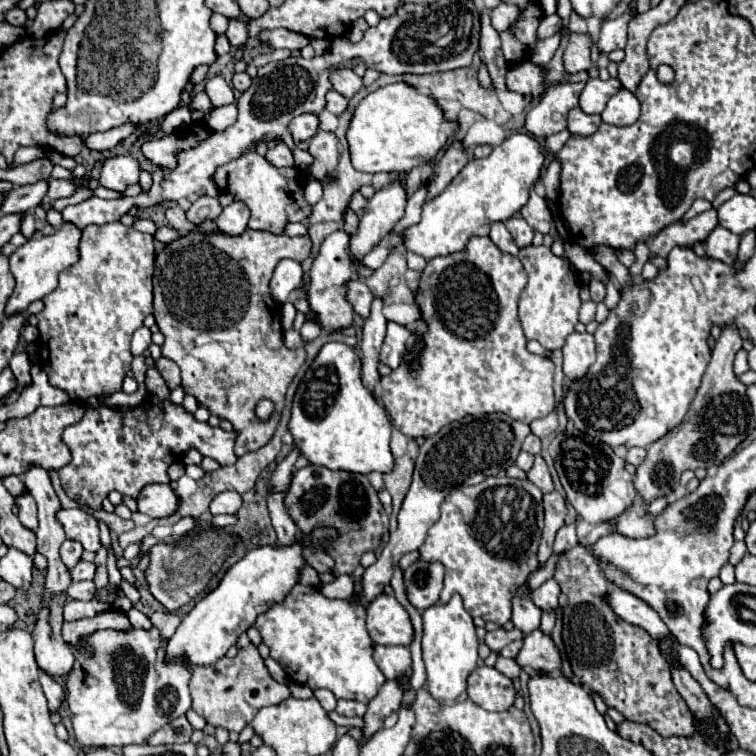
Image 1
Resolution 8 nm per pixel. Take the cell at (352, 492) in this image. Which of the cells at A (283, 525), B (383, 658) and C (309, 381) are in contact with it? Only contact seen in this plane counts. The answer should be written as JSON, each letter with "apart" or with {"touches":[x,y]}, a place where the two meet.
{"A":{"touches":[289,513]},"B":"apart","C":{"touches":[337,469]}}

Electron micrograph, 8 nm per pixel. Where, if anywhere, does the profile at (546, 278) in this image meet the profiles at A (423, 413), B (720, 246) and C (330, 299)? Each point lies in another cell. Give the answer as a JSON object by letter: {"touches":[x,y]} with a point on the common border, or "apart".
{"A":{"touches":[519,297]},"B":"apart","C":"apart"}

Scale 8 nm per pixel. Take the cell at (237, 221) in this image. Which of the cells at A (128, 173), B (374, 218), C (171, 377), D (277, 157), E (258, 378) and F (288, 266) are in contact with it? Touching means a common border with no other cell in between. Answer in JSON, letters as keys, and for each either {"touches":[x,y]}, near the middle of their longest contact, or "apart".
{"A":"apart","B":"apart","C":"apart","D":"apart","E":{"touches":[234,236]},"F":"apart"}

